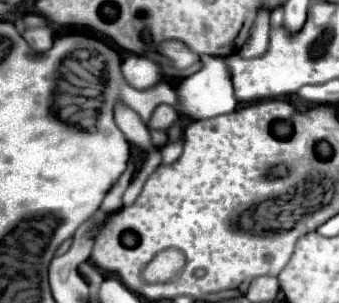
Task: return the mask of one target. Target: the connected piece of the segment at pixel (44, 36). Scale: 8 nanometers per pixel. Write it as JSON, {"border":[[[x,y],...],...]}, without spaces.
{"border":[[[38,27],[38,29],[26,29],[24,35],[26,43],[30,43],[30,47],[34,47],[34,51],[42,53],[42,51],[48,51],[54,43],[54,37],[52,37],[52,29],[50,27]]]}

